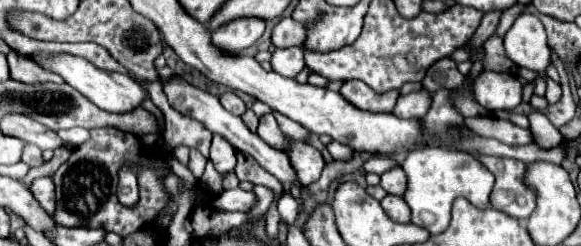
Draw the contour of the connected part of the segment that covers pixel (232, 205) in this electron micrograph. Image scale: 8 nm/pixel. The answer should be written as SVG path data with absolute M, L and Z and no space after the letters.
M230 189L222 191L214 201L212 207L220 211L248 211L254 205L256 197L252 191L242 191L242 189Z

